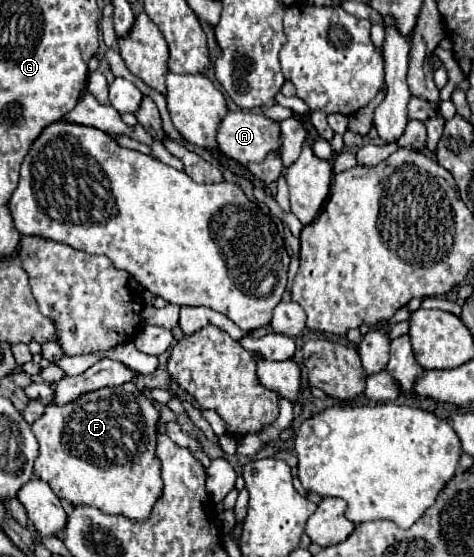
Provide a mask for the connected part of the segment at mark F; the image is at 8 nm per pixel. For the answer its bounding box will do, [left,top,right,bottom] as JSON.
[32,382,162,520]

